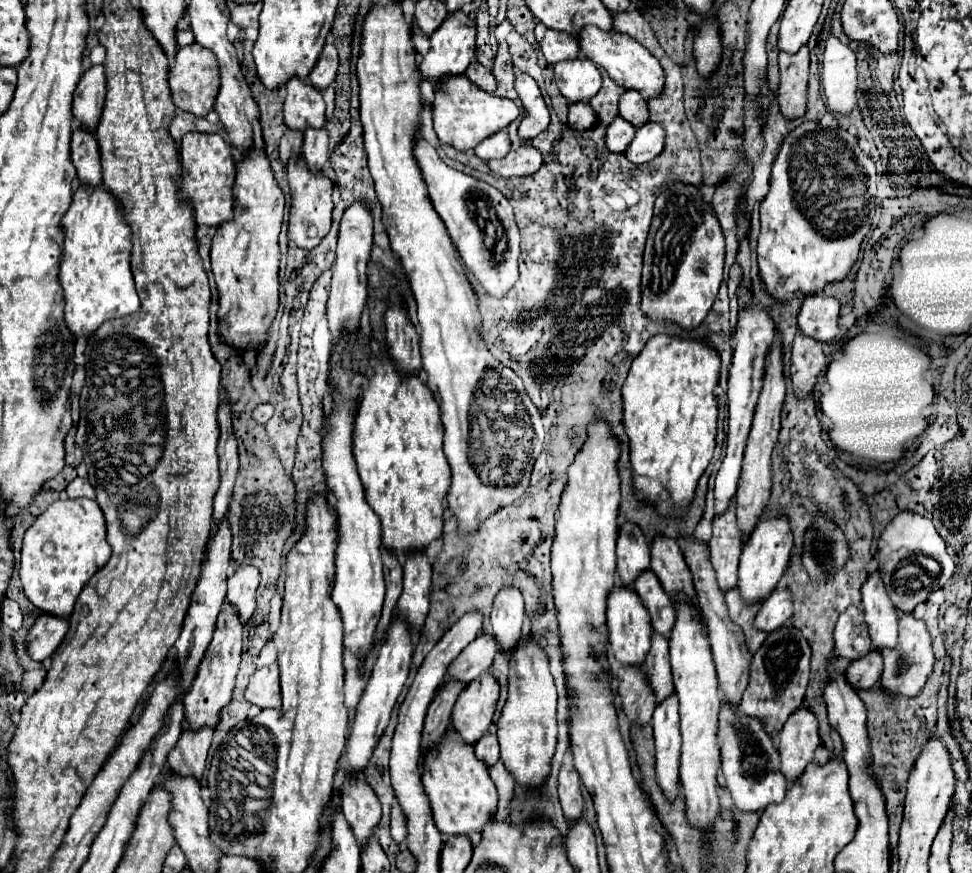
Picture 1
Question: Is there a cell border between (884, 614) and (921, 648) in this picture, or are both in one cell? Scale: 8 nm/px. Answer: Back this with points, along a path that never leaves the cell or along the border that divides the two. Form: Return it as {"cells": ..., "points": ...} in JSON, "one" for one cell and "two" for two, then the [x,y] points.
{"cells":"two","points":[[881,653],[885,648],[893,649],[898,646],[899,619]]}

